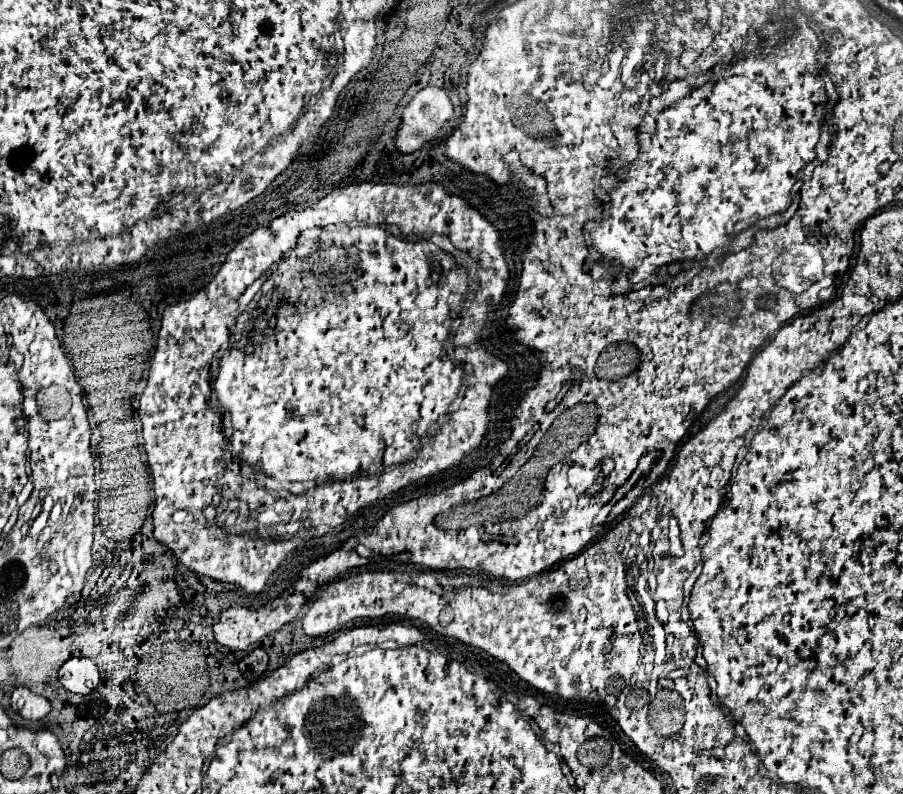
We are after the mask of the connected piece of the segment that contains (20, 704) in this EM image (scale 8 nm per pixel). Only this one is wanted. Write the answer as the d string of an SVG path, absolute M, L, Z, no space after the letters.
M24 686L12 692L12 708L26 720L42 720L52 710L50 702L44 696L36 696Z

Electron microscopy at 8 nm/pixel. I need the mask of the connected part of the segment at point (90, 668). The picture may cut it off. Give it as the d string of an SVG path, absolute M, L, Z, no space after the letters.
M70 658L68 668L60 668L58 680L74 694L90 694L100 684L100 672L90 658Z

